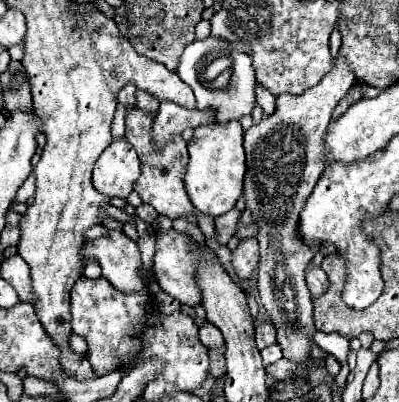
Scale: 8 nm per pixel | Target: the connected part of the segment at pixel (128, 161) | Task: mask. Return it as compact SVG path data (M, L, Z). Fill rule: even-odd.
M125 138L113 140L103 154L97 158L93 168L95 188L113 198L127 198L133 192L133 184L141 174L141 162L137 152L127 144Z

